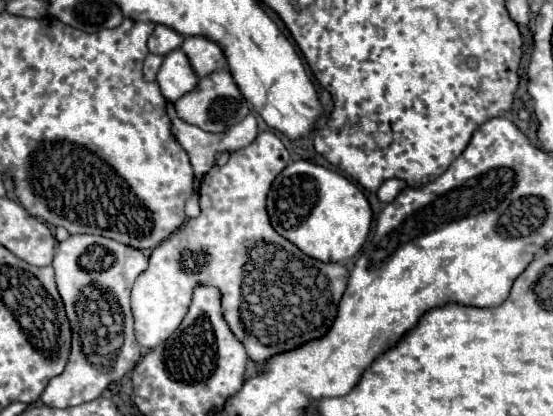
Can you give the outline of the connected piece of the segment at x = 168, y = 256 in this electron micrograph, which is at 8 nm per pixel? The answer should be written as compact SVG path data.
M264 131L264 133L258 133L258 137L244 149L238 149L230 155L228 163L226 165L214 165L204 177L202 177L202 185L200 185L200 209L202 213L196 217L196 219L188 219L184 223L184 227L180 227L176 233L172 233L172 237L164 239L150 255L150 265L144 273L138 275L136 283L134 283L134 289L132 289L132 315L134 315L134 331L136 331L136 339L142 347L146 349L154 349L158 345L162 345L176 329L178 325L182 323L188 307L190 307L190 299L192 299L192 289L194 285L198 283L206 283L206 285L216 285L220 291L222 291L222 303L226 305L226 321L230 325L230 329L234 331L234 335L242 341L242 345L246 347L246 353L252 361L256 363L264 363L268 357L276 355L276 353L282 353L282 351L288 351L288 349L296 349L300 347L304 341L310 341L310 339L316 339L316 337L322 337L330 323L334 321L336 317L336 309L338 309L338 301L346 289L346 283L348 283L348 271L342 263L322 263L312 257L308 257L306 253L302 253L294 243L290 243L288 239L284 239L280 233L276 233L270 225L270 219L268 219L268 211L266 211L266 195L268 195L268 189L272 185L272 181L276 179L276 175L290 163L290 155L284 147L284 143L270 131Z

